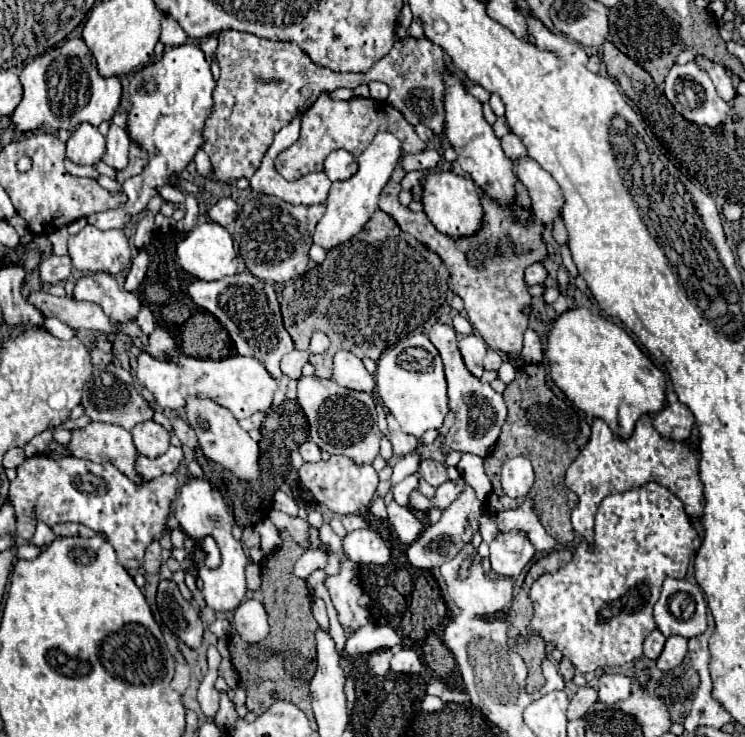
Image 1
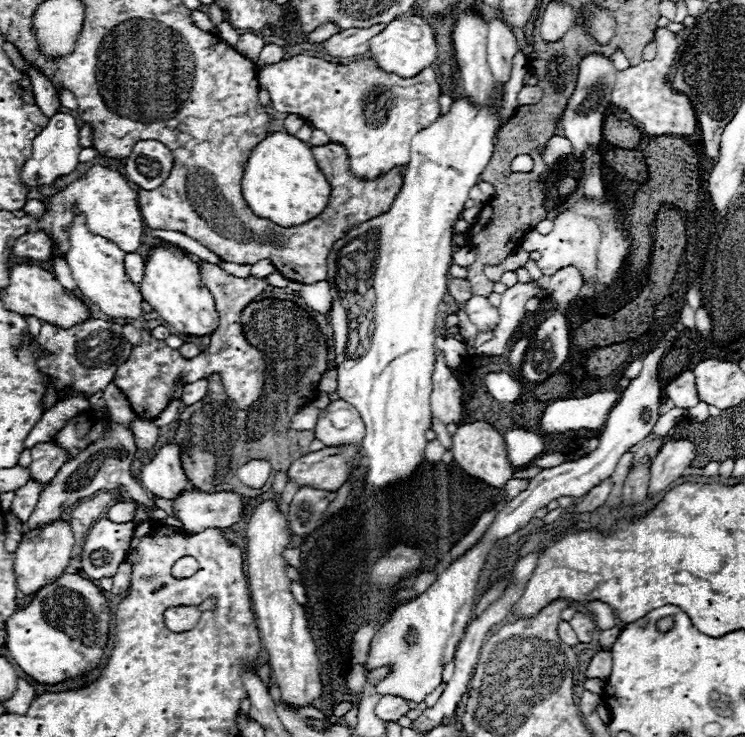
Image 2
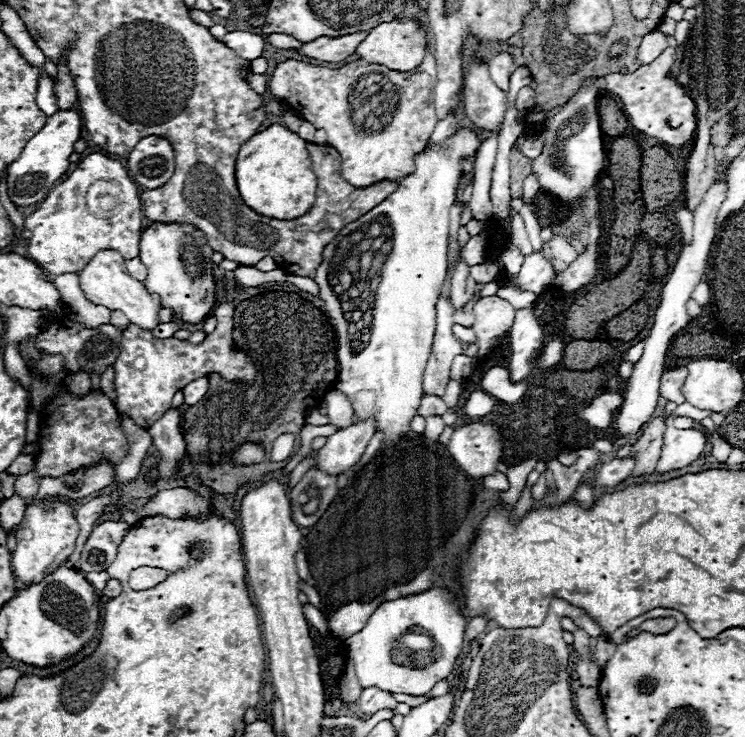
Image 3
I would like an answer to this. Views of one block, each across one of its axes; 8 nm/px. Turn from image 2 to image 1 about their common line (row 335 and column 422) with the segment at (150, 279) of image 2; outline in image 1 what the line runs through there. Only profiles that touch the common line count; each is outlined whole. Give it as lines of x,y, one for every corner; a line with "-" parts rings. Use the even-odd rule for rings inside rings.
452,170
428,172
422,182
422,208
430,222
444,234
450,236
470,236
480,228
482,206
480,188
468,176
458,176

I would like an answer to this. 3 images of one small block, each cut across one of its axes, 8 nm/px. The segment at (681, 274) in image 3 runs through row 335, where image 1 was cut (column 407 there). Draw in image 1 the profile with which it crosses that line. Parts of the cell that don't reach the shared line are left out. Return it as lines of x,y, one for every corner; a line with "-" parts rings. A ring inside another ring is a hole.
402,648
392,656
390,668
398,674
422,675
426,667
421,661
420,655
416,654
414,650

